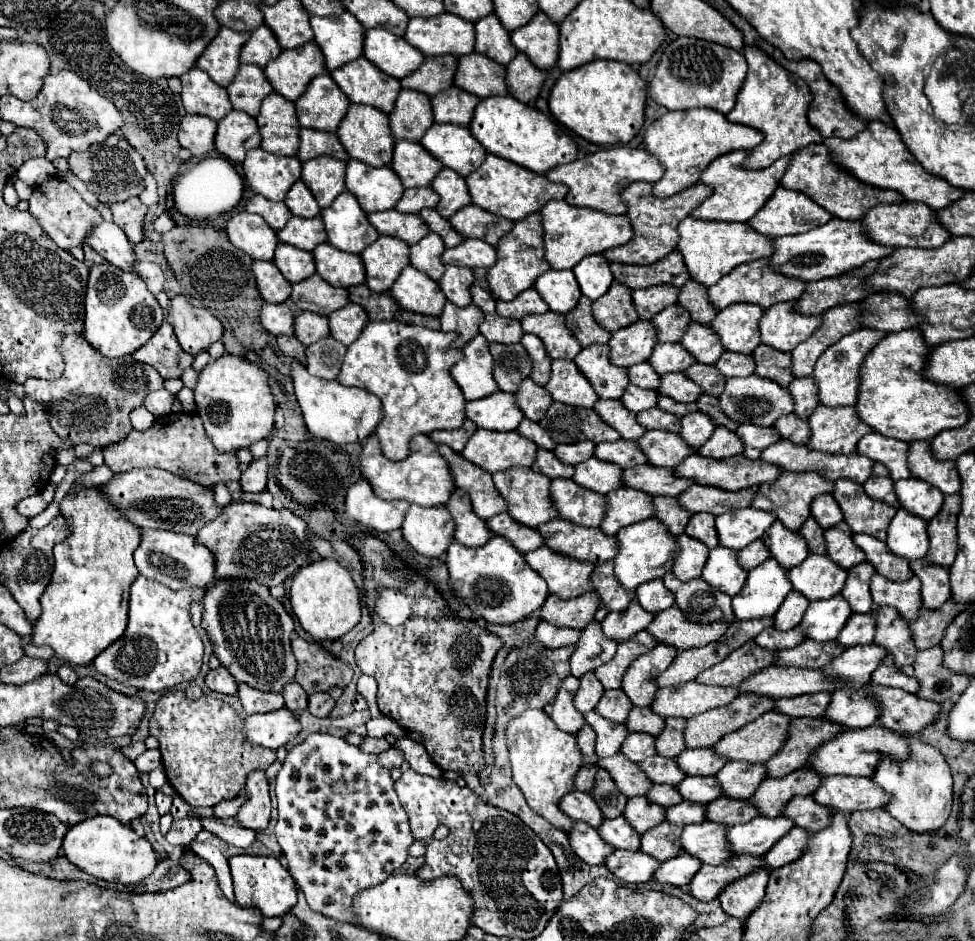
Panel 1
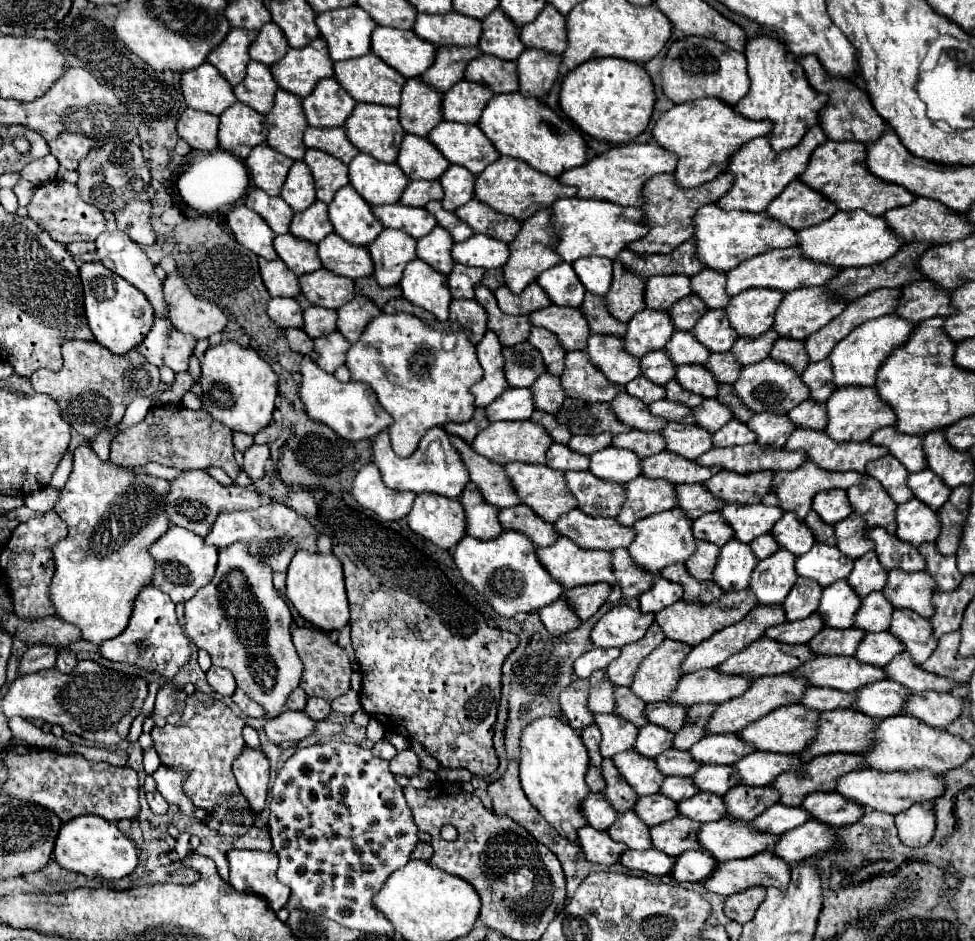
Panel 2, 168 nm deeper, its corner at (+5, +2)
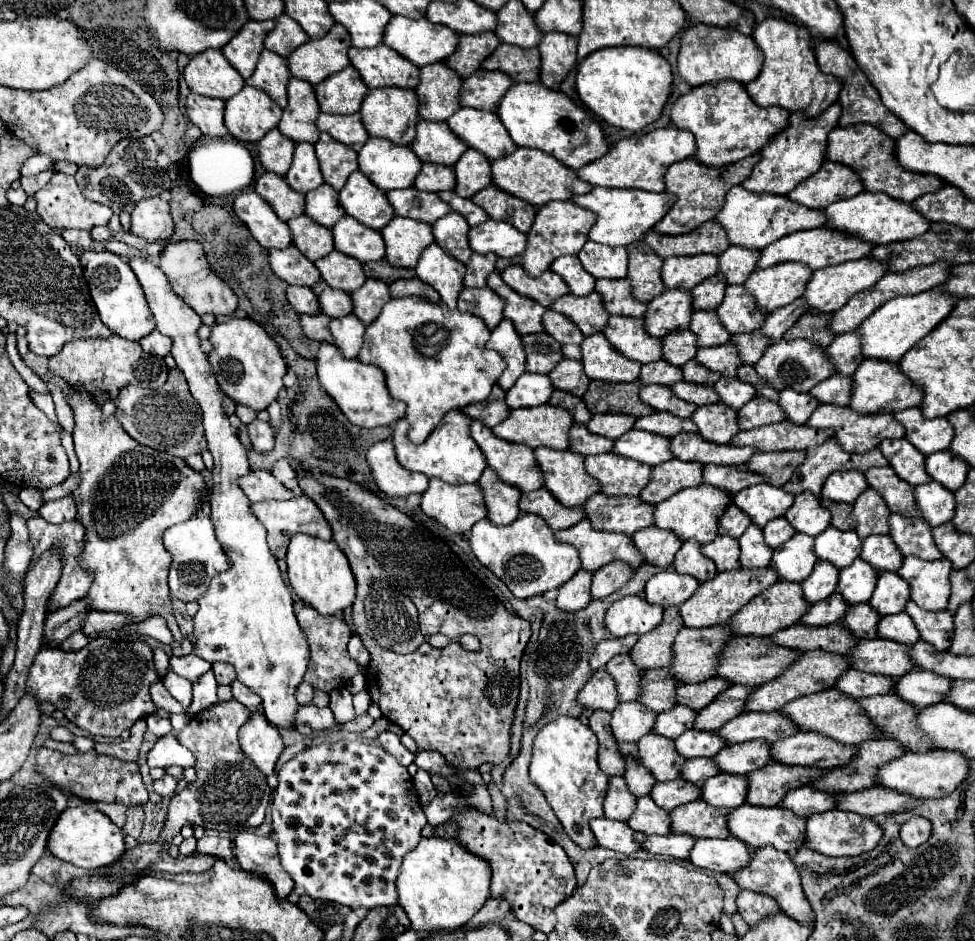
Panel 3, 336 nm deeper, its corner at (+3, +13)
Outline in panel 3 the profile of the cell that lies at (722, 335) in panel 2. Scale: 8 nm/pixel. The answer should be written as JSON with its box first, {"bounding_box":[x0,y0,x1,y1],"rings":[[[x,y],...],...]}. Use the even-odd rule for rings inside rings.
{"bounding_box":[716,285,766,333],"rings":[[[728,285],[722,305],[716,309],[722,325],[732,333],[752,333],[766,321],[766,311],[758,309],[744,285]]]}

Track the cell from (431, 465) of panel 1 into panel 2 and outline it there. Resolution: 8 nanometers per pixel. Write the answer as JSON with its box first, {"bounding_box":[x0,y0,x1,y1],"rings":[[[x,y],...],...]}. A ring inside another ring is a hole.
{"bounding_box":[372,428,468,498],"rings":[[[442,428],[428,430],[422,436],[416,452],[410,454],[408,458],[400,458],[392,452],[388,432],[382,430],[372,442],[372,462],[378,466],[382,474],[382,482],[392,490],[408,490],[416,494],[430,492],[446,498],[456,498],[464,490],[464,484],[468,484],[468,474],[464,472],[464,464],[460,464],[460,456],[452,448],[448,434]]]}

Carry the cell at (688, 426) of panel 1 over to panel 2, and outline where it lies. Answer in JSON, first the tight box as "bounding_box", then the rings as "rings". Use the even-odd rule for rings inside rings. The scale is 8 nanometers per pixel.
{"bounding_box":[692,398,732,432],"rings":[[[708,398],[704,400],[698,408],[692,410],[692,416],[694,416],[694,422],[708,430],[708,432],[716,432],[720,430],[728,420],[732,420],[732,412],[728,406],[720,404],[716,398]]]}

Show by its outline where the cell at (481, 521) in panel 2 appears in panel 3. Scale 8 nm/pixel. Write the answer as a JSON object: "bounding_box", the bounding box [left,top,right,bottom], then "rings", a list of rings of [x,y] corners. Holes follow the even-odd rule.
{"bounding_box":[478,467,522,525],"rings":[[[490,467],[484,471],[478,485],[484,491],[488,519],[494,525],[508,525],[514,519],[518,519],[518,515],[522,513],[518,507],[520,495],[522,495],[520,489],[516,489],[514,485],[504,485],[504,481],[500,481],[494,475],[494,469],[490,469]]]}

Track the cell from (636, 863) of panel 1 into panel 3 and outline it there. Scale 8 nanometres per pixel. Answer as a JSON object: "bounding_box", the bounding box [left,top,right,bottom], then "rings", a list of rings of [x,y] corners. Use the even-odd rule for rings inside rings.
{"bounding_box":[644,833,696,859],"rings":[[[676,833],[648,835],[648,839],[644,841],[644,849],[650,853],[656,853],[656,855],[688,859],[694,843],[696,843],[696,837],[692,837],[692,835],[676,835]]]}

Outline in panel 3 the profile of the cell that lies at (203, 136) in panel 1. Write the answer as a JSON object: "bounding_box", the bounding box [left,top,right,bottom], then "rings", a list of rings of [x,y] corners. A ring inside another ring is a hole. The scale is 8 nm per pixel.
{"bounding_box":[186,93,228,137],"rings":[[[190,93],[186,101],[188,119],[200,127],[206,137],[226,137],[228,129],[224,125],[224,101],[214,97],[204,97]]]}

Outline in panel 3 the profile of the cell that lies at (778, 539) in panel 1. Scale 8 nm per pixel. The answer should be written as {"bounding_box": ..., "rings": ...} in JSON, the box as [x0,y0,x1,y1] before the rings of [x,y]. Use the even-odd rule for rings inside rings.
{"bounding_box":[784,491,830,537],"rings":[[[810,491],[798,493],[794,505],[784,515],[796,531],[802,531],[810,537],[820,535],[830,525],[830,511],[820,505],[820,499]]]}

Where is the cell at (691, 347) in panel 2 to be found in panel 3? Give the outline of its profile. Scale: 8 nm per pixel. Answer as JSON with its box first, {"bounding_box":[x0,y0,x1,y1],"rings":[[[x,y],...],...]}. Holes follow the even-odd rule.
{"bounding_box":[690,309,730,347],"rings":[[[716,309],[696,311],[690,323],[690,331],[698,337],[698,347],[716,347],[724,345],[730,339],[730,333],[720,325]]]}

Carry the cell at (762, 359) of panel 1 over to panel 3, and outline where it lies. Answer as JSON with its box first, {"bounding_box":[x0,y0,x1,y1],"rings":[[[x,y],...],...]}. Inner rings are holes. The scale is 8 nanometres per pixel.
{"bounding_box":[784,313,834,347],"rings":[[[804,313],[798,323],[786,331],[784,339],[786,341],[794,341],[794,339],[808,339],[808,341],[814,341],[822,347],[828,347],[830,341],[834,341],[834,333],[830,333],[828,325],[830,325],[830,319],[832,319],[832,313]]]}

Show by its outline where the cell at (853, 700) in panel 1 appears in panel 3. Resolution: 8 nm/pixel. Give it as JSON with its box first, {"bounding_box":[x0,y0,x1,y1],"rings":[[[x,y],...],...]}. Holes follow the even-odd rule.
{"bounding_box":[894,671,952,709],"rings":[[[912,671],[896,681],[894,693],[904,701],[924,709],[928,705],[944,701],[944,697],[950,693],[950,687],[952,679],[948,677],[938,677],[930,671]]]}

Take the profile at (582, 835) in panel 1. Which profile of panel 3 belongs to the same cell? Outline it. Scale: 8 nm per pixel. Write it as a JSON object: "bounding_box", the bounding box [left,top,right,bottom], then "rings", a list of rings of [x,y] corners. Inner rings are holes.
{"bounding_box":[590,819,646,855],"rings":[[[594,819],[590,821],[592,833],[600,847],[630,855],[642,849],[642,841],[646,839],[644,833],[636,833],[630,829],[626,821],[614,821],[614,819]]]}

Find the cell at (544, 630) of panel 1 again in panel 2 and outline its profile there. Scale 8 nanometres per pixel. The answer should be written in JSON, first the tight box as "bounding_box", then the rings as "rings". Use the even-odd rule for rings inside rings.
{"bounding_box":[540,600,580,636],"rings":[[[556,600],[542,608],[540,620],[552,636],[562,636],[580,626],[580,622],[576,620],[576,616],[572,616],[572,610],[568,608],[568,604],[564,604],[564,600]]]}

